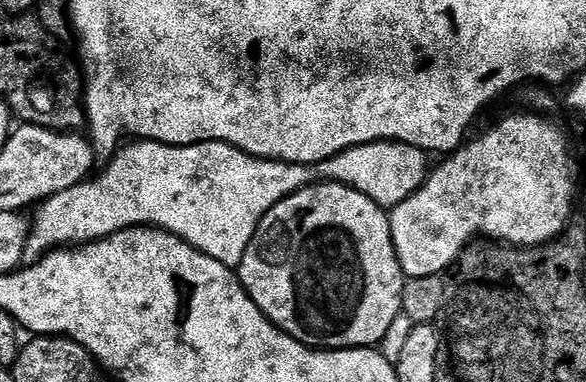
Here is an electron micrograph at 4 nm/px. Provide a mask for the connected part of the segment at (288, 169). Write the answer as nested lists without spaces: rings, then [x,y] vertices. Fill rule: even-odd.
[[[136,139],[128,144],[125,144],[123,148],[117,152],[116,157],[113,158],[112,162],[106,166],[99,175],[96,175],[98,177],[93,176],[91,179],[83,181],[80,185],[70,187],[66,191],[58,191],[58,195],[50,195],[45,201],[39,202],[39,204],[35,206],[34,212],[36,212],[36,214],[31,214],[28,238],[24,244],[24,265],[38,263],[44,258],[45,253],[51,253],[53,249],[79,247],[81,245],[87,245],[90,241],[102,241],[105,237],[113,237],[116,233],[121,233],[124,229],[133,227],[151,227],[153,229],[165,229],[167,233],[173,233],[174,236],[180,237],[186,243],[193,245],[198,251],[210,255],[210,259],[218,259],[218,263],[222,263],[229,267],[236,267],[239,266],[242,255],[246,251],[246,247],[250,243],[250,239],[254,235],[258,223],[262,223],[262,219],[265,215],[267,215],[279,201],[286,199],[292,193],[297,193],[299,189],[304,189],[307,185],[315,185],[317,181],[337,181],[346,187],[352,187],[354,191],[360,191],[362,195],[366,195],[372,199],[374,203],[378,203],[384,210],[390,211],[398,203],[402,203],[407,199],[407,197],[414,195],[414,191],[420,189],[420,186],[424,184],[425,176],[430,169],[430,165],[427,165],[427,163],[424,162],[424,160],[426,160],[426,154],[423,149],[415,149],[409,145],[399,145],[397,141],[375,141],[369,145],[359,145],[353,149],[342,151],[330,159],[319,161],[317,165],[295,165],[294,163],[286,163],[285,161],[267,161],[265,157],[252,157],[250,154],[243,153],[240,149],[235,149],[234,146],[227,145],[221,141],[203,141],[199,145],[163,145],[157,141],[141,141]]]

